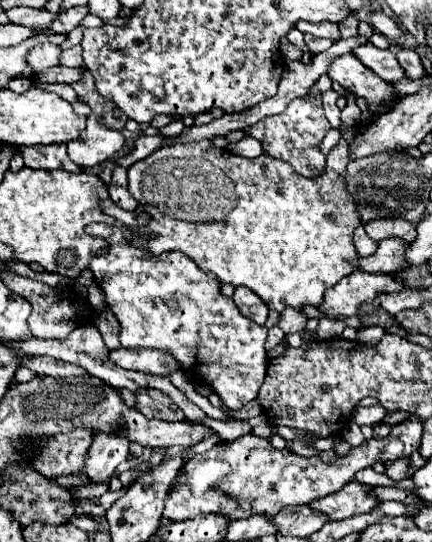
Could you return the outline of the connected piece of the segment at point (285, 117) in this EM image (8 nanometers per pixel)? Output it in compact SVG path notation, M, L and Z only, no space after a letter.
M302 96L294 98L288 108L278 116L268 116L262 122L256 122L254 126L246 128L246 134L260 140L264 146L264 152L272 158L280 158L294 166L294 170L306 178L318 178L322 176L322 170L326 170L326 156L320 152L318 144L330 130L330 122L324 116L322 110L322 96Z

